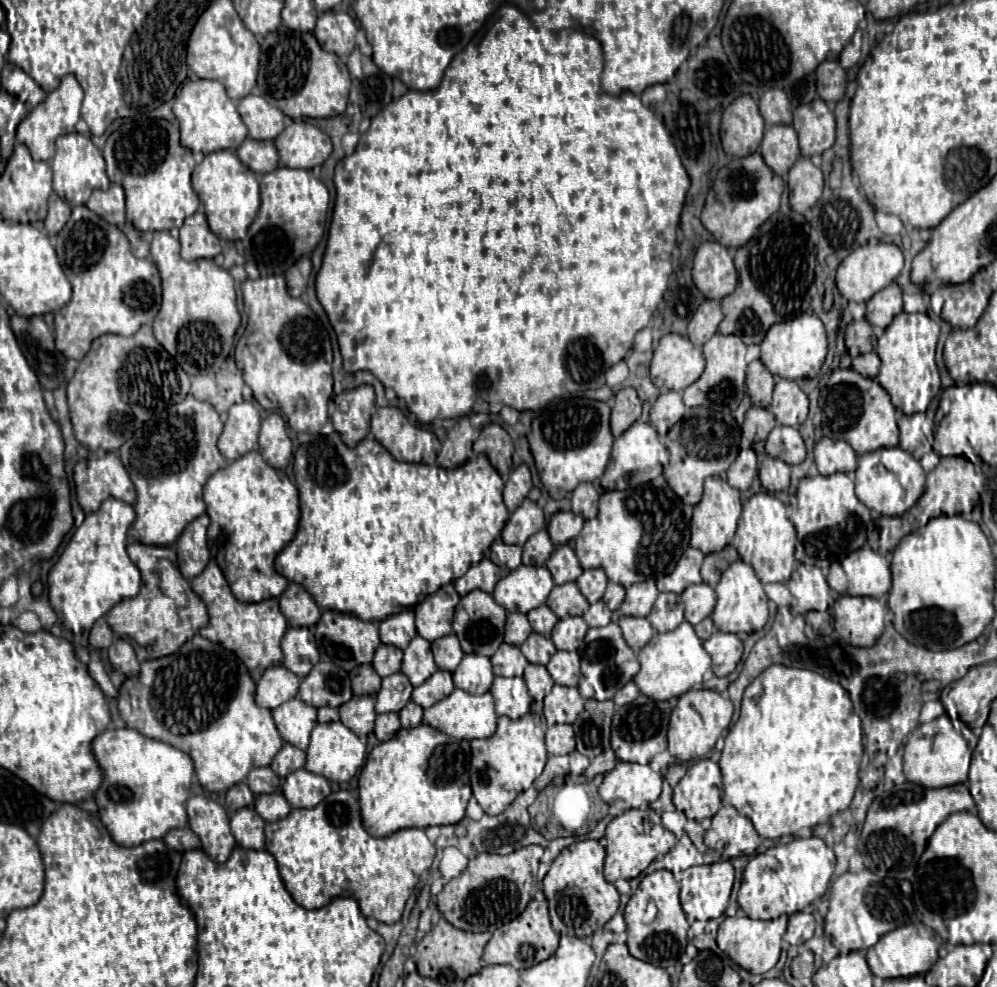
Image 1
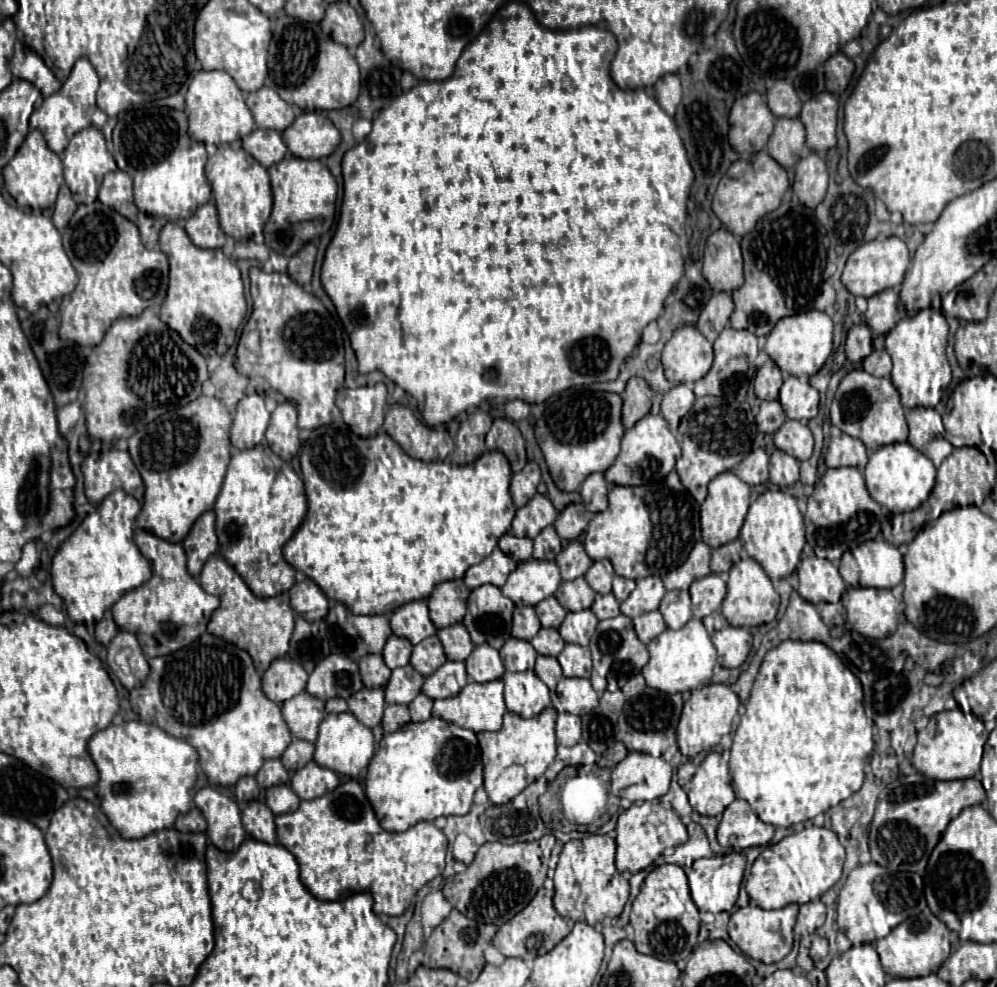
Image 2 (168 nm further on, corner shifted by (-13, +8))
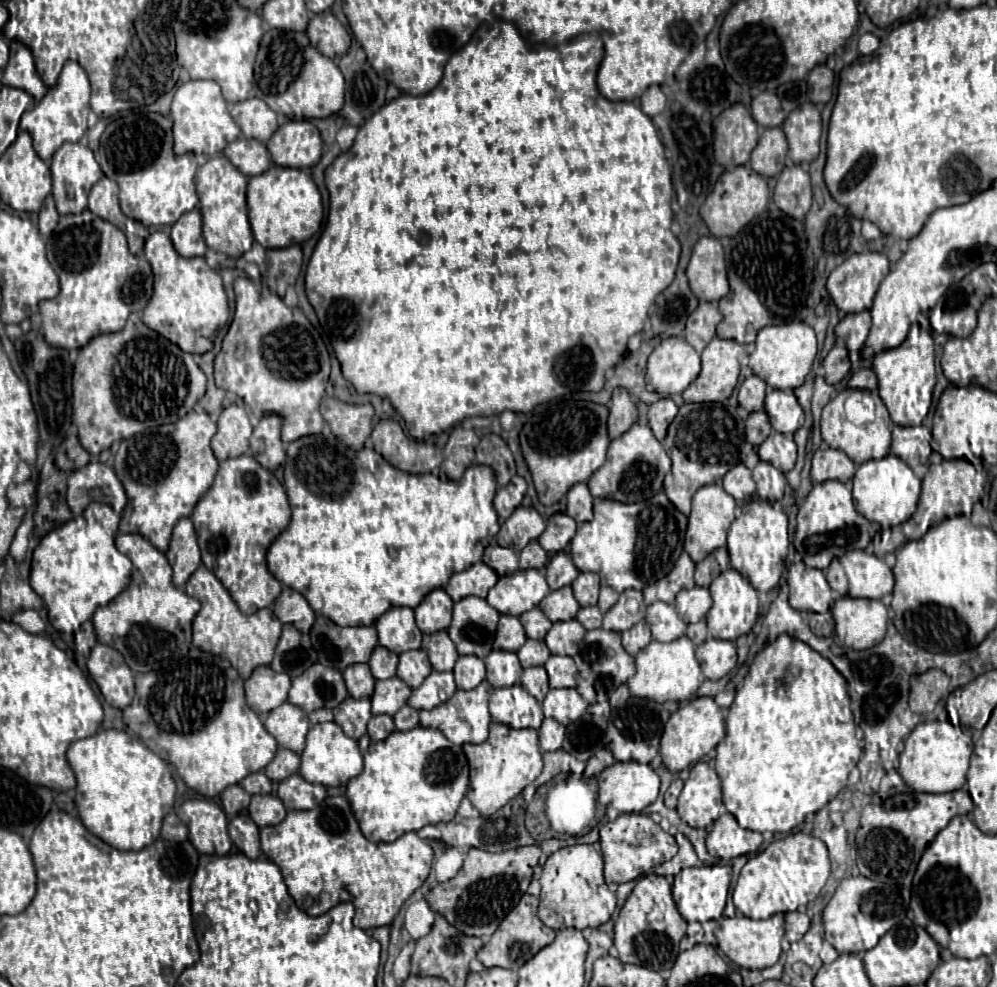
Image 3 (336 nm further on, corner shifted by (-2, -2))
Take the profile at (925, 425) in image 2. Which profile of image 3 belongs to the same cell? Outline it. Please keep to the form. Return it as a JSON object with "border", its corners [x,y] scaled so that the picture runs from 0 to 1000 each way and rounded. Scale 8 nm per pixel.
{"border":[[[927,431],[897,432],[895,434],[895,460],[905,464],[913,474],[929,470],[935,459],[934,435]]]}

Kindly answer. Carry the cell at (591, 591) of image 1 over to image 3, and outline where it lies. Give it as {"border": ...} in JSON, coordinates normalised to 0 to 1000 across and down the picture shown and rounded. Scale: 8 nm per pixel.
{"border":[[[580,582],[580,586],[574,592],[576,604],[582,614],[594,614],[600,610],[600,598],[602,598],[602,584],[600,582]]]}

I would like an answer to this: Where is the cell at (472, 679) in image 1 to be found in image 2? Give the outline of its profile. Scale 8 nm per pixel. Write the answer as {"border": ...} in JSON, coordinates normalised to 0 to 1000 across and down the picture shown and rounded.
{"border":[[[476,655],[472,665],[466,669],[468,683],[476,691],[492,691],[505,685],[507,677],[503,665],[492,655]]]}

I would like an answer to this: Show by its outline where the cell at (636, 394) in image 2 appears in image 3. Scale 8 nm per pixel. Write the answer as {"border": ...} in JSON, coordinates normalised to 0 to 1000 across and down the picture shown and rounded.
{"border":[[[618,393],[614,397],[612,407],[612,424],[610,424],[610,442],[616,446],[624,442],[636,428],[640,426],[640,413],[634,407],[630,395]]]}

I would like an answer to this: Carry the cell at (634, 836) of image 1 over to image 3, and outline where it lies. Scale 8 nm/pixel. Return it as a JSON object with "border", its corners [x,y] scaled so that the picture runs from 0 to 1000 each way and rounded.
{"border":[[[622,825],[618,831],[608,833],[602,839],[602,857],[604,857],[604,867],[606,867],[606,890],[610,896],[632,894],[652,883],[656,875],[664,875],[672,871],[680,863],[680,855],[676,847],[666,843],[648,825]]]}

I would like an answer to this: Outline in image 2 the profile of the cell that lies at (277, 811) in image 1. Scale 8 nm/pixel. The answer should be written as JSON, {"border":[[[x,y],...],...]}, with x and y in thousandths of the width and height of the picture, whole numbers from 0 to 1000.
{"border":[[[282,794],[282,796],[268,798],[268,802],[266,802],[266,815],[270,817],[270,821],[274,821],[276,827],[280,827],[280,825],[298,821],[300,809],[298,809],[298,804],[288,794]]]}

